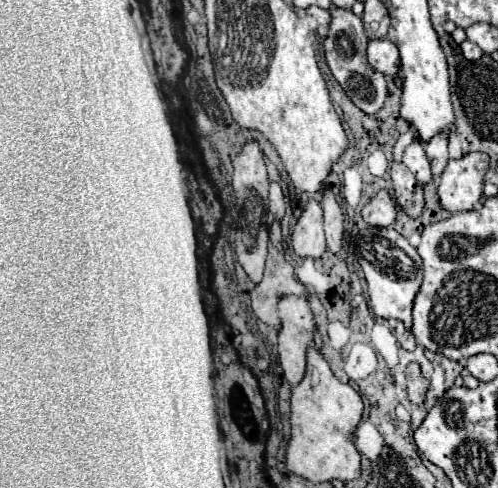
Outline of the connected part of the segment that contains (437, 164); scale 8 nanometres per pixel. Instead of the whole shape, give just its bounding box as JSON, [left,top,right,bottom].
[425,135,449,181]

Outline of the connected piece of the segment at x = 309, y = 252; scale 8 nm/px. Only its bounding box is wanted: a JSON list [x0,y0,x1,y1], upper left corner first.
[291,199,325,257]

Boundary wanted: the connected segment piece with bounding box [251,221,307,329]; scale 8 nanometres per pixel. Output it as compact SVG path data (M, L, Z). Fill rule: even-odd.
M275 221L269 231L269 255L267 255L265 275L261 283L255 285L255 289L251 291L253 313L267 325L273 325L275 329L279 329L281 325L277 315L277 301L283 293L307 295L307 289L299 283L299 279L293 273L293 265L285 259L281 229L279 223Z

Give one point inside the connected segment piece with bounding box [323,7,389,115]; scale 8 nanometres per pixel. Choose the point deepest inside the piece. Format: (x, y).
(345, 45)

